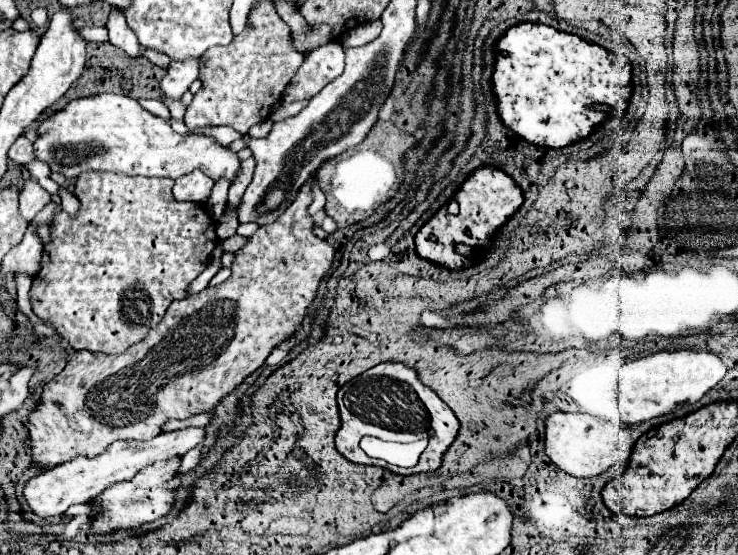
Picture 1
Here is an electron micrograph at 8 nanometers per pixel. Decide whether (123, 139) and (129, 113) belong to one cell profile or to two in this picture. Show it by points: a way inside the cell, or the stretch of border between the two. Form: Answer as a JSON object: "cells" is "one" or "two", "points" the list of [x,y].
{"cells":"one","points":[[134,128]]}

